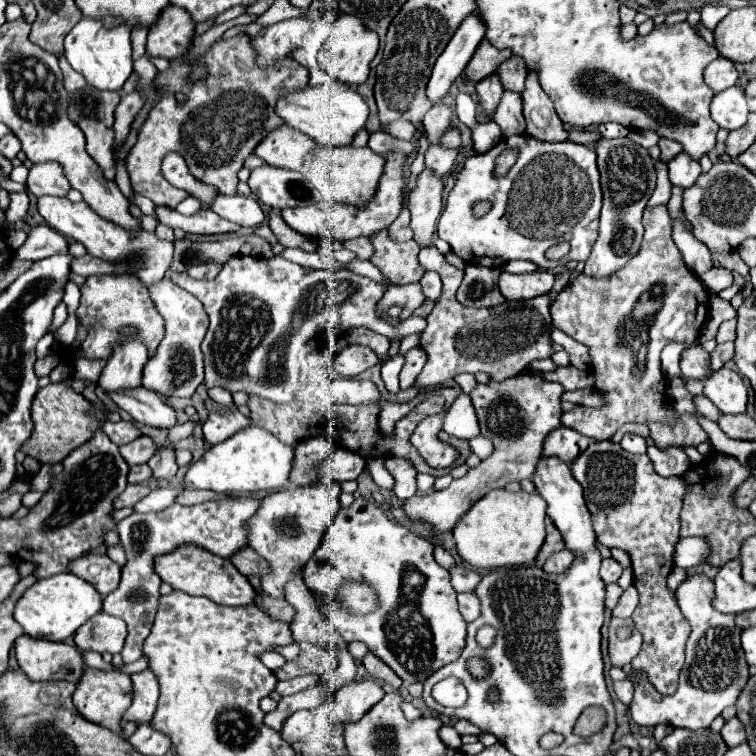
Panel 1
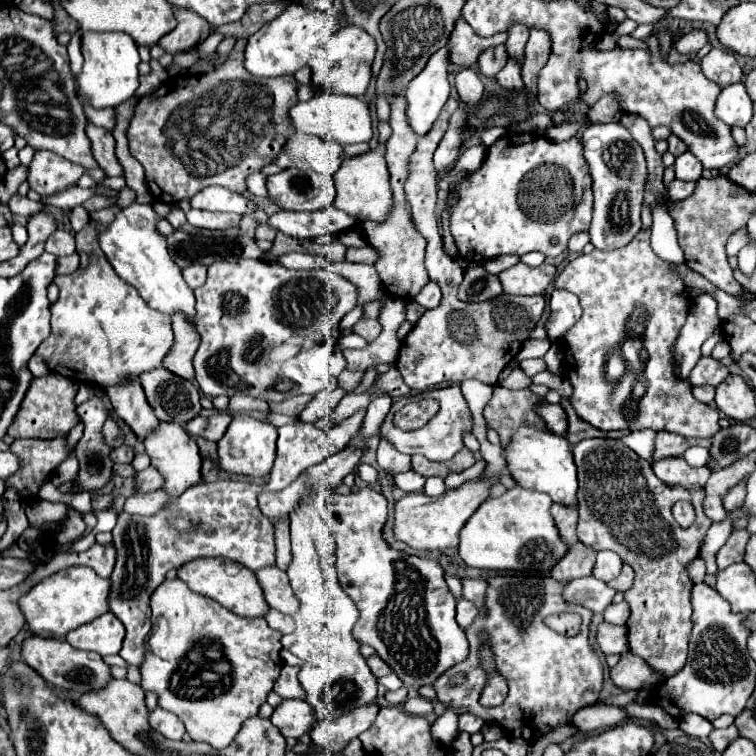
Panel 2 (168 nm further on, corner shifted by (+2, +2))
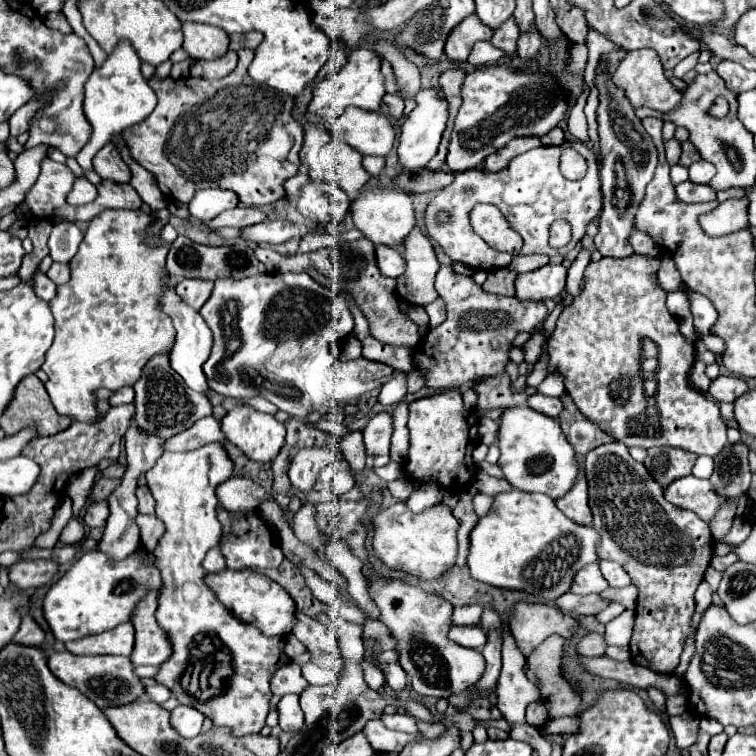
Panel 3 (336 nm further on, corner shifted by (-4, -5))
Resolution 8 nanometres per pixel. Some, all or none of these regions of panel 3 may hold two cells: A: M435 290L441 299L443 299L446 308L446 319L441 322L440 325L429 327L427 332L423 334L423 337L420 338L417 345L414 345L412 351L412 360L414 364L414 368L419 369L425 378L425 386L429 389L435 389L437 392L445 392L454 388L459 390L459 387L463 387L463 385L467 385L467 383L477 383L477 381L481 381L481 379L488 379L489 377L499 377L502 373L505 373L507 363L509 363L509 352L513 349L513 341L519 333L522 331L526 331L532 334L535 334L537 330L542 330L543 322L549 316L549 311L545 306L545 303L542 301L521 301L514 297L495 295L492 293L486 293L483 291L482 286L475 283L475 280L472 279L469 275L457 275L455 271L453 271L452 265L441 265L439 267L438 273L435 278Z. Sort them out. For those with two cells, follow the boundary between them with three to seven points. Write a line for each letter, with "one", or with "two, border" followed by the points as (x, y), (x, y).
A: one

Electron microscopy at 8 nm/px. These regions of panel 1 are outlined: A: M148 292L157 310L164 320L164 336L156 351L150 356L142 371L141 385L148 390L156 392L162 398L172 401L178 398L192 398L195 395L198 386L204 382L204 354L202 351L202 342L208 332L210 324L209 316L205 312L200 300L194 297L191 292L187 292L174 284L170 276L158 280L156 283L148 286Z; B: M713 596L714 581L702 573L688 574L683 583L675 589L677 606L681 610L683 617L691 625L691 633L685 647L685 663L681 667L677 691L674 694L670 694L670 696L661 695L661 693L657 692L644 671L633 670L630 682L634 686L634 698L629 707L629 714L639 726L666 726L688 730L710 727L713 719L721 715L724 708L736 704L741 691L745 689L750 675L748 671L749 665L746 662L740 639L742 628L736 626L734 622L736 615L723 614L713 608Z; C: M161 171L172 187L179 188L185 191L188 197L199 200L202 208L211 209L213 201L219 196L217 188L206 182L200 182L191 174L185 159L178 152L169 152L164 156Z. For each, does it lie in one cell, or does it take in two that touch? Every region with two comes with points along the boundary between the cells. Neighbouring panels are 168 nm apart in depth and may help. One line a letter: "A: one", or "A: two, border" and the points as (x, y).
A: one
B: one
C: one

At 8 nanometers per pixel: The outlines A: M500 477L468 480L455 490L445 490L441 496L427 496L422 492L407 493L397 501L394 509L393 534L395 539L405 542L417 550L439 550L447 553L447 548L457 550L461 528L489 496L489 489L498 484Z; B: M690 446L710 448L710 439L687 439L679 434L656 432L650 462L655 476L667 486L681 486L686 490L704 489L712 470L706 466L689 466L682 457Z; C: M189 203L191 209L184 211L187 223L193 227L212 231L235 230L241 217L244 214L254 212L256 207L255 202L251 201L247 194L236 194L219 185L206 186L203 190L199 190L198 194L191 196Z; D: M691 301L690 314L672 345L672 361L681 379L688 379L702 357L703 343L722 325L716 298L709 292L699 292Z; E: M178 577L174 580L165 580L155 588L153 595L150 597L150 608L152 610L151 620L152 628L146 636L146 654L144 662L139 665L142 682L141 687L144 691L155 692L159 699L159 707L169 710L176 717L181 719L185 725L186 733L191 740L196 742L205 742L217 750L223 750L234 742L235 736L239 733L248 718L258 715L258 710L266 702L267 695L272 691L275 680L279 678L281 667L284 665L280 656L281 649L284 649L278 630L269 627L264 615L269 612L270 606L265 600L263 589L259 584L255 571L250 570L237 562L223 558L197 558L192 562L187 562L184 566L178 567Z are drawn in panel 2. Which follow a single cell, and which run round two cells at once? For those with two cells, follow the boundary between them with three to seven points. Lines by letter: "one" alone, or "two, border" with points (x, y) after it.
A: one
B: two, border (681, 457), (664, 457), (651, 462)
C: two, border (191, 209), (228, 211), (238, 213), (241, 216)
D: one
E: two, border (177, 577), (194, 591), (218, 601), (234, 613), (243, 617), (263, 617)

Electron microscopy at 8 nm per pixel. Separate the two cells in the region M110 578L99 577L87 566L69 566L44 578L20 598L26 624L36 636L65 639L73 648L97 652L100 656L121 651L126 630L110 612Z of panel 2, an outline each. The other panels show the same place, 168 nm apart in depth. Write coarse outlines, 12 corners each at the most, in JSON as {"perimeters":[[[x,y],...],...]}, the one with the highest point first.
{"perimeters":[[[69,566],[20,598],[36,636],[110,611],[110,578]],[[110,611],[70,630],[68,644],[100,656],[121,651],[126,630]]]}

